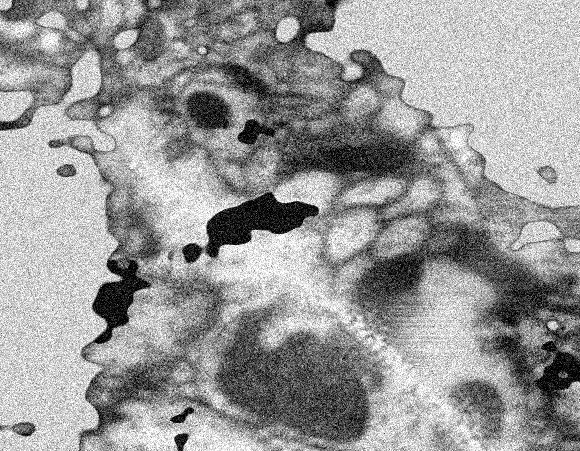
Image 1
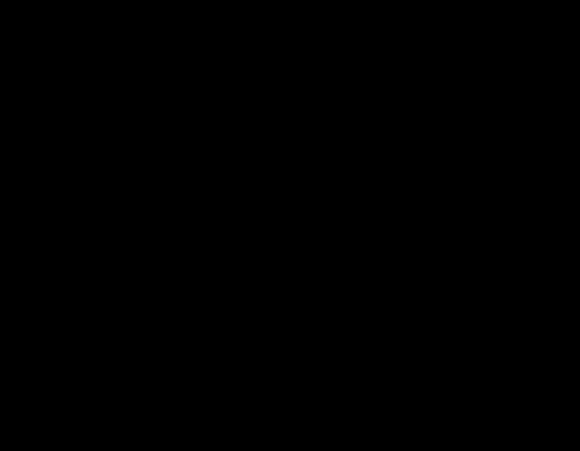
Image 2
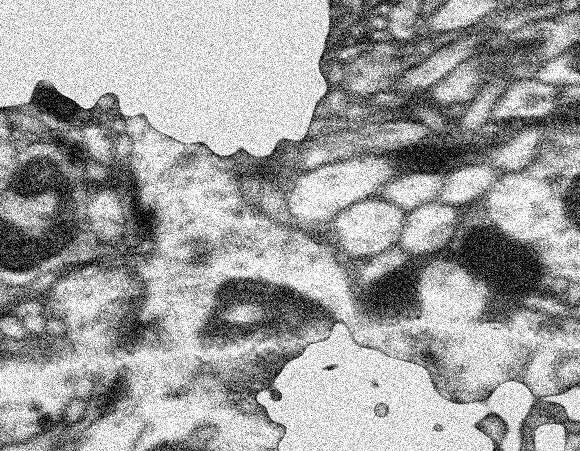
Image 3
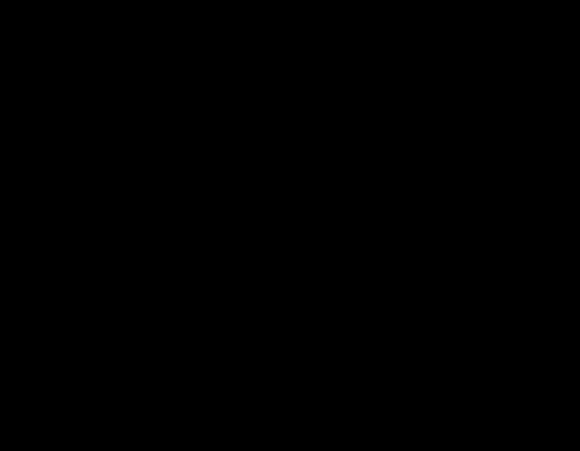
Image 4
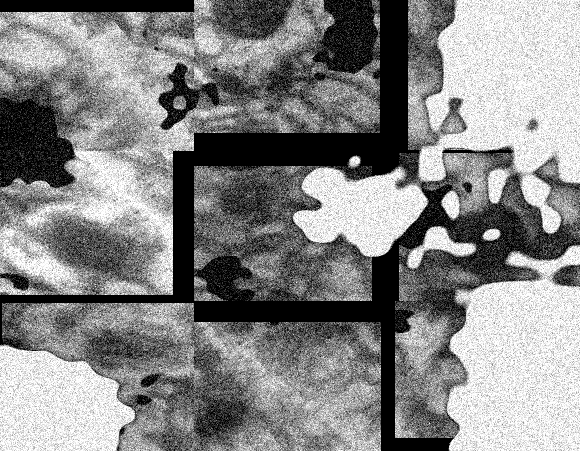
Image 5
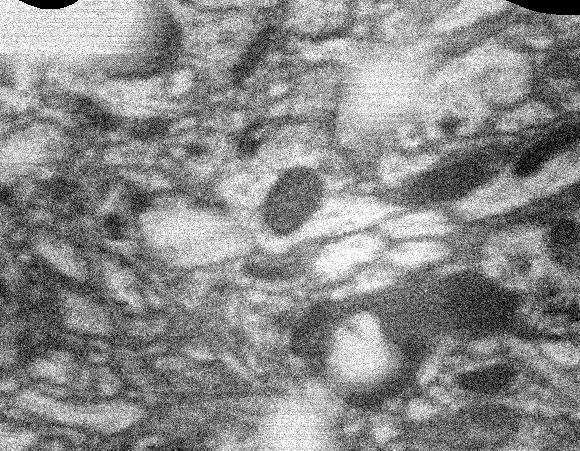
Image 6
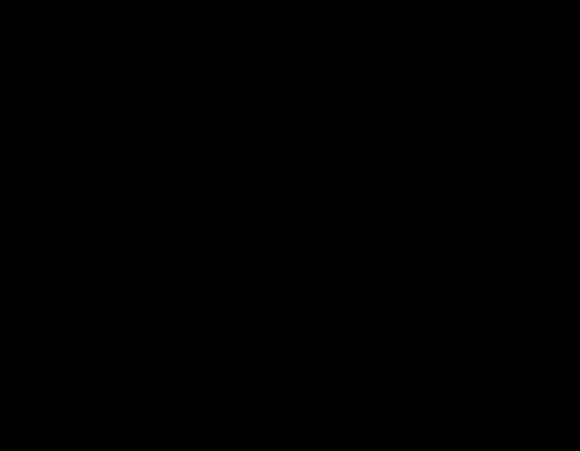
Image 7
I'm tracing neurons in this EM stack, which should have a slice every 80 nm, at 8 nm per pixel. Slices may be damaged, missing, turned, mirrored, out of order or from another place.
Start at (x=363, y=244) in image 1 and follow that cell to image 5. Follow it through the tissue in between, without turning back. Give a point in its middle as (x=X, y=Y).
(x=27, y=56)

